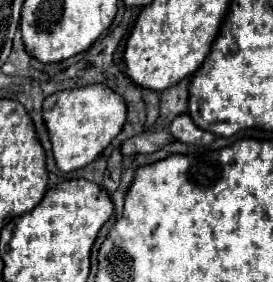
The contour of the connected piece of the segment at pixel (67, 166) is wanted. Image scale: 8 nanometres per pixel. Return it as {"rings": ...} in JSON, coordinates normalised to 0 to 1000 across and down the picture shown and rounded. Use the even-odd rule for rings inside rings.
{"rings":[[[381,298],[205,326],[161,355],[161,426],[183,468],[198,567],[227,610],[264,610],[330,582],[440,475],[469,376],[440,333]]]}

